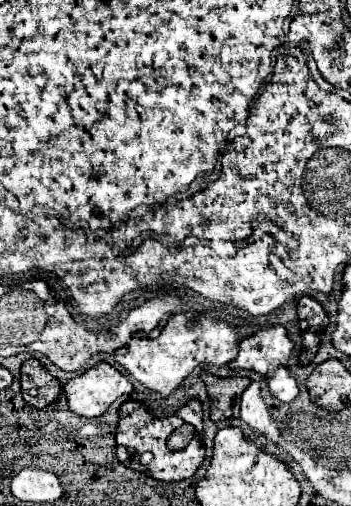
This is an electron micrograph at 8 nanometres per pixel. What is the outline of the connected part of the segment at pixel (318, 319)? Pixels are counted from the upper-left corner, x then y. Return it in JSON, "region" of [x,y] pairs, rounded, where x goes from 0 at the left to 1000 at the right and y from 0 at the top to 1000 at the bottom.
{"region":[[[860,587],[849,595],[849,626],[855,626],[855,642],[872,642],[883,650],[895,650],[900,642],[923,642],[934,636],[923,607],[889,587]]]}

